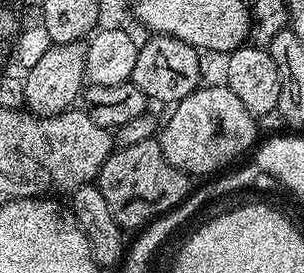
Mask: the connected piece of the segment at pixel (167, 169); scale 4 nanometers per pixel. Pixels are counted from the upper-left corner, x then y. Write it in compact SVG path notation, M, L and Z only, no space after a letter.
M146 139L137 141L137 145L112 150L99 170L97 186L101 189L101 197L105 197L105 202L109 204L109 213L113 213L120 227L142 229L152 219L183 202L193 190L193 179L186 171L165 161L159 142Z

